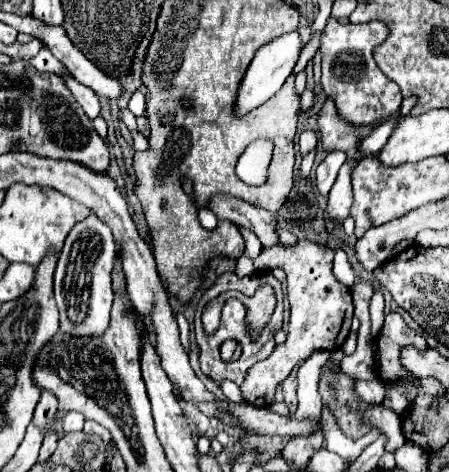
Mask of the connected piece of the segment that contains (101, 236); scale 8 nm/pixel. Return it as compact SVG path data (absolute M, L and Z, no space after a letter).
M92 213L80 221L68 235L54 273L54 297L60 309L60 331L74 337L100 337L110 327L112 267L116 259L116 243L104 223Z

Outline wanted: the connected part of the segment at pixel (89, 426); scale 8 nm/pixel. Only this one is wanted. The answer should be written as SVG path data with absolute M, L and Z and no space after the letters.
M86 421L86 423L84 423L84 431L86 431L86 433L96 433L96 435L100 435L100 437L104 439L104 443L108 443L108 447L110 447L112 437L110 437L110 431L108 431L106 427L98 425L96 421Z

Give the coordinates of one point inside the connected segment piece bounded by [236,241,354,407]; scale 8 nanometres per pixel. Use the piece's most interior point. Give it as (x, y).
(321, 311)

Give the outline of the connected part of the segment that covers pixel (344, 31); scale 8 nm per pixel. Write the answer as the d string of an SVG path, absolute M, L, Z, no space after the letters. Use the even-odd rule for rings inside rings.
M330 19L322 35L322 87L328 97L334 99L340 115L356 125L378 125L380 121L394 115L402 103L400 87L382 75L380 67L372 59L372 49L384 41L388 27L378 21L370 23L350 23L340 25L336 19Z

